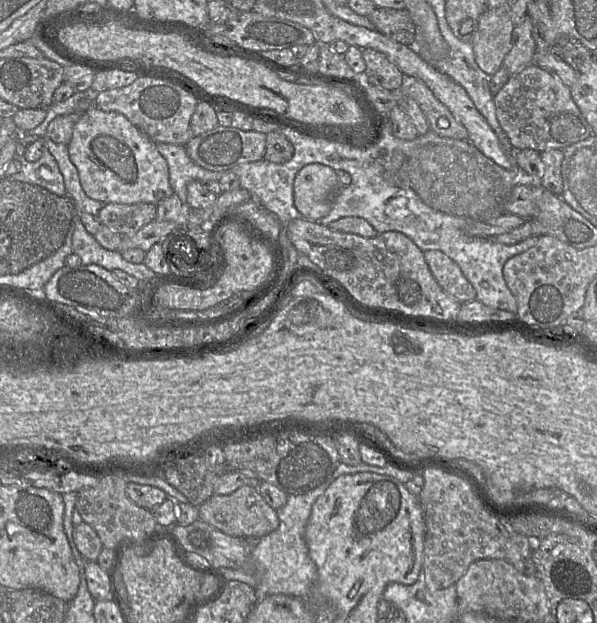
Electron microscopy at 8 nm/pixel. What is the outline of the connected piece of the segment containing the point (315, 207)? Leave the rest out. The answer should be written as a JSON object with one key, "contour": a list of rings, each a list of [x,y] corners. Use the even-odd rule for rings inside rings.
{"contour":[[[305,165],[294,179],[294,206],[304,219],[317,222],[330,212],[341,188],[336,171],[329,166]]]}

